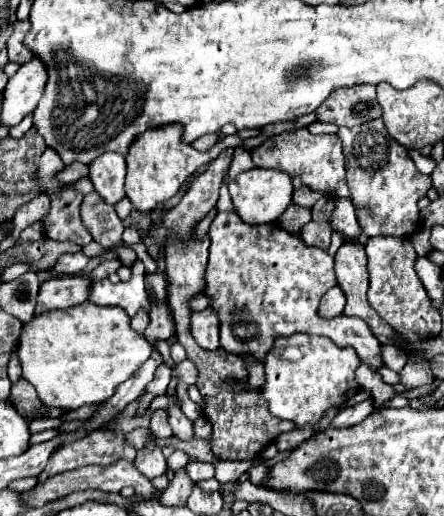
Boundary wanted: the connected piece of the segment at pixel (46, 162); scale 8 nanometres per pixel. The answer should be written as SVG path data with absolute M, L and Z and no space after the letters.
M46 147L46 151L44 151L42 157L40 157L40 173L38 173L44 193L52 195L52 193L62 185L62 183L56 181L56 173L58 173L62 167L64 167L64 163L62 163L60 155L58 155L52 147Z

